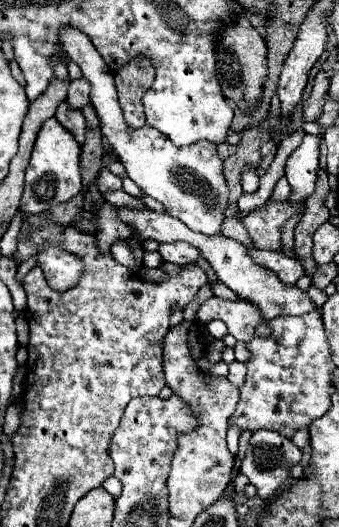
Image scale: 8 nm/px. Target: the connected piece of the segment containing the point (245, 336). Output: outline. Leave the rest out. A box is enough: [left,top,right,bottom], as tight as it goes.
[197,297,263,343]

